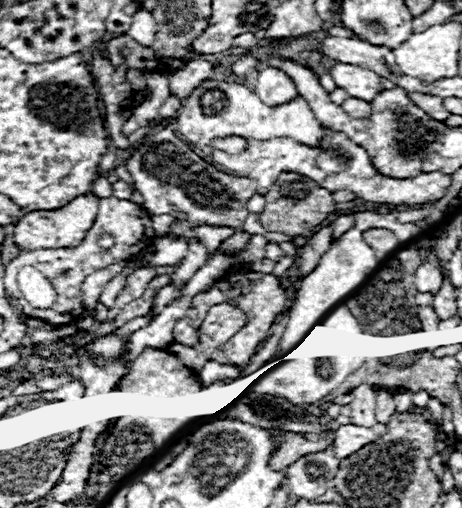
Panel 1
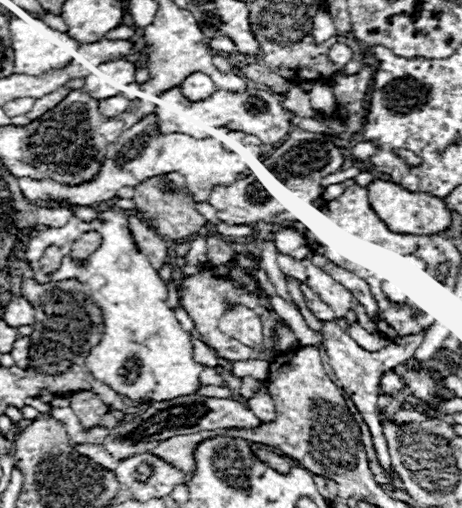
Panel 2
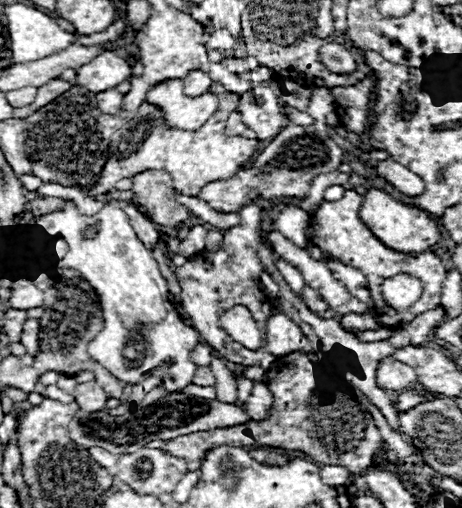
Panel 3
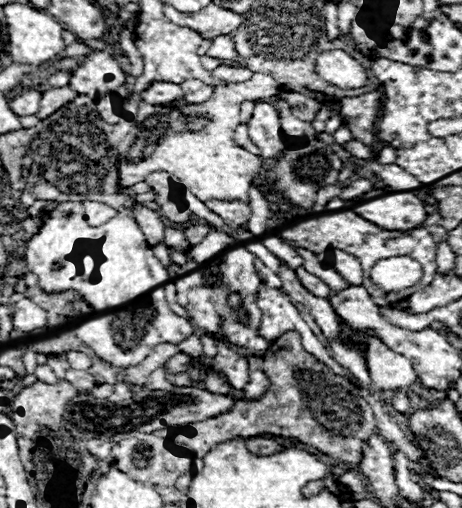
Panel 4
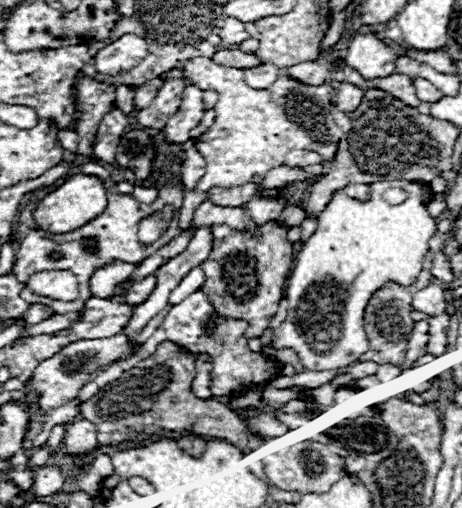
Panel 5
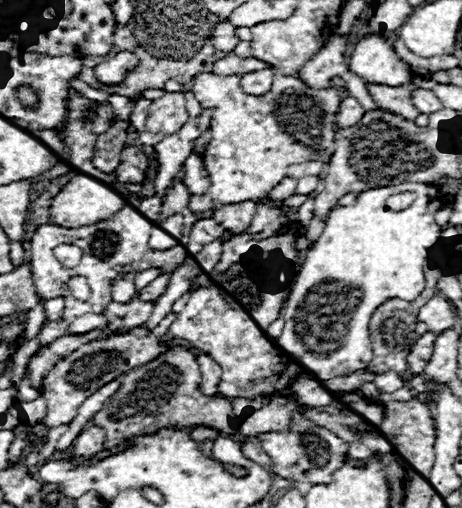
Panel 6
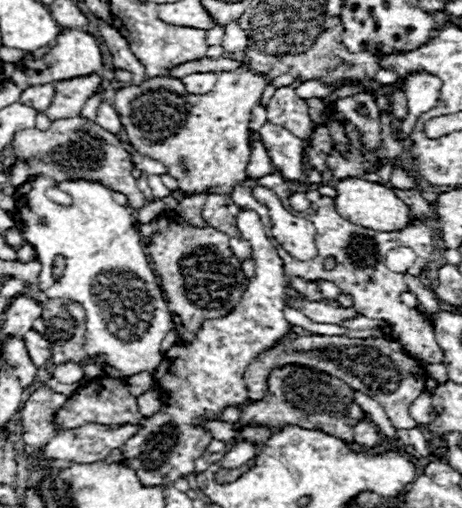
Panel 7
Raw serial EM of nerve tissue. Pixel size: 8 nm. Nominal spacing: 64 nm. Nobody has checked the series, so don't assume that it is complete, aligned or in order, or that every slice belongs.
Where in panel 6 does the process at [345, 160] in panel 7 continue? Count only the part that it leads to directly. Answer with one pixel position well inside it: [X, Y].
[80, 139]

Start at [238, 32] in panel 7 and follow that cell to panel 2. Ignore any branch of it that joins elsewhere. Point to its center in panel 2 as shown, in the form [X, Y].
[224, 44]

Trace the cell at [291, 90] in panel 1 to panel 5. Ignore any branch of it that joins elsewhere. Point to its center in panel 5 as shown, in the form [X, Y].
[259, 78]

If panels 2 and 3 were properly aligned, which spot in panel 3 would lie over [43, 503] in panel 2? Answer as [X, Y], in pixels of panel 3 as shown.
[46, 495]

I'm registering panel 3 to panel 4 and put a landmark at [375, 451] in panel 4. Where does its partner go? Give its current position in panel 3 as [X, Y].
[377, 448]

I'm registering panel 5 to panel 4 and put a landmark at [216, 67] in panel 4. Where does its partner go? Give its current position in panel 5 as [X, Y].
[243, 53]

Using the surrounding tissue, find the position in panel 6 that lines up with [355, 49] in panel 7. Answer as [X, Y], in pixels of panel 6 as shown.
[100, 53]

